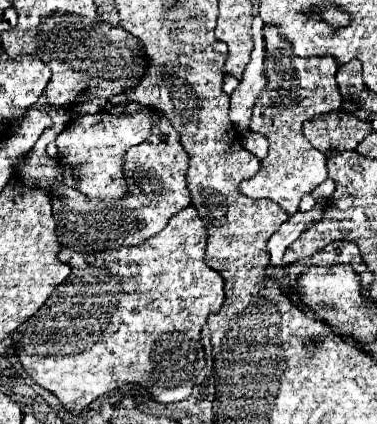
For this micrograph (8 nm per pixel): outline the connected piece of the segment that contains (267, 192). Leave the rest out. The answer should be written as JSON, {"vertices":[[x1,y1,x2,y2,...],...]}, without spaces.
{"vertices":[[265,25,265,47,269,85,255,101,251,131,269,137,269,155,261,161,261,171,251,179,241,181,239,189,253,199,273,199,289,215,295,215,299,211,301,197,327,179,327,157,311,147,301,133,301,125,315,115,339,109,341,93,335,81,337,61,333,57,295,57,295,53,291,53,291,45,283,41,281,33,273,25]]}

